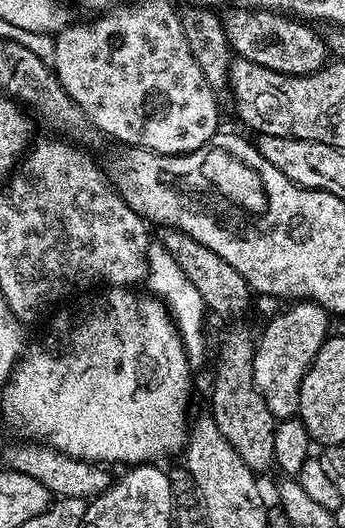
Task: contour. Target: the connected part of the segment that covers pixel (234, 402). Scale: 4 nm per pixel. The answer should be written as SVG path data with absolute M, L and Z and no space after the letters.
M230 327L223 333L218 343L218 372L214 375L214 392L210 395L208 411L228 445L240 453L240 461L244 461L250 471L261 473L275 466L273 433L276 420L268 413L268 405L264 405L264 397L260 397L254 384L255 346L255 336L250 336L246 327Z

